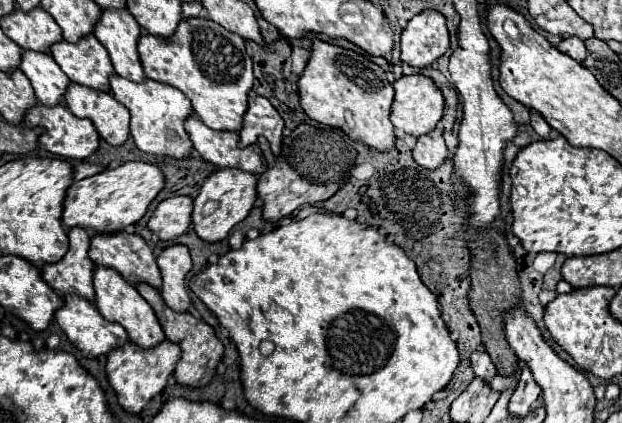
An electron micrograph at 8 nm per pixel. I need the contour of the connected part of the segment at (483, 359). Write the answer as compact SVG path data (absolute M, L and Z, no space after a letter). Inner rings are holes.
M475 351L471 355L471 365L475 371L475 377L483 379L487 385L491 383L491 379L497 375L497 367L495 363L489 359L489 355L485 351Z

